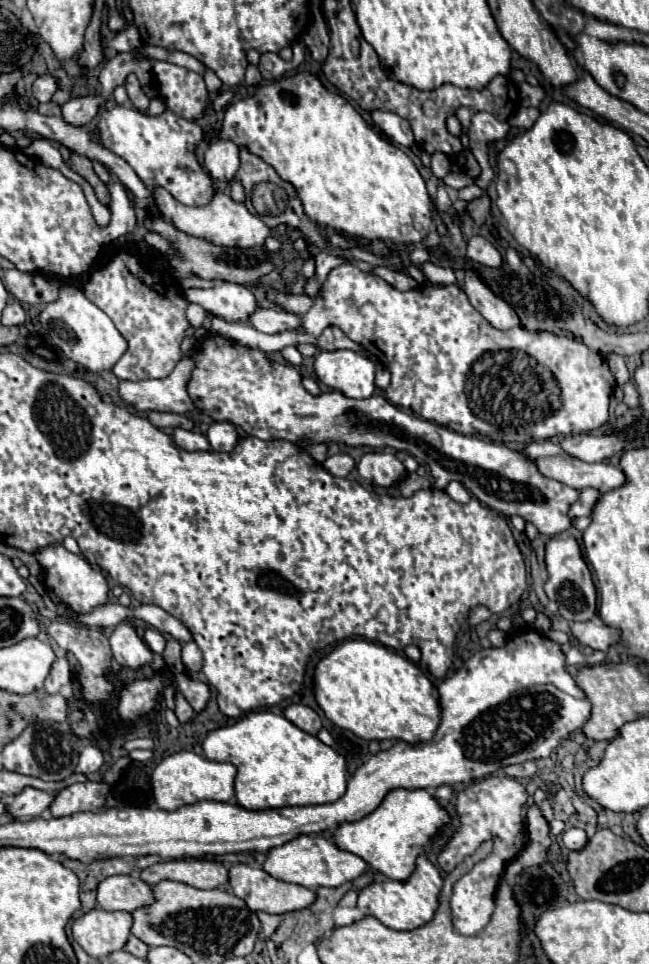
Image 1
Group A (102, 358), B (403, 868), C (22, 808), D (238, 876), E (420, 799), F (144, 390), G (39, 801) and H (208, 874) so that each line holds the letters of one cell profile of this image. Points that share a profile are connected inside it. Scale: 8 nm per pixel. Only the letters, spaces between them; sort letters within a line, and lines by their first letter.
A
B E
C G
D
F
H

